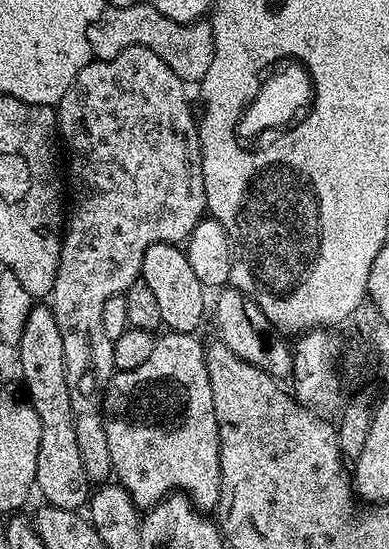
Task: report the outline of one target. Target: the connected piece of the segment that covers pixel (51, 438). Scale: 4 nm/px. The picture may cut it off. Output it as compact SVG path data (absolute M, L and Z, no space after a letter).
M34 304L23 327L22 338L17 342L17 358L21 361L21 378L25 381L24 393L39 416L39 464L36 489L41 490L44 501L55 508L80 511L91 498L91 483L83 472L83 459L79 457L79 440L75 436L75 420L71 412L71 396L67 396L67 364L63 360L63 335L55 324L55 312L48 304Z

